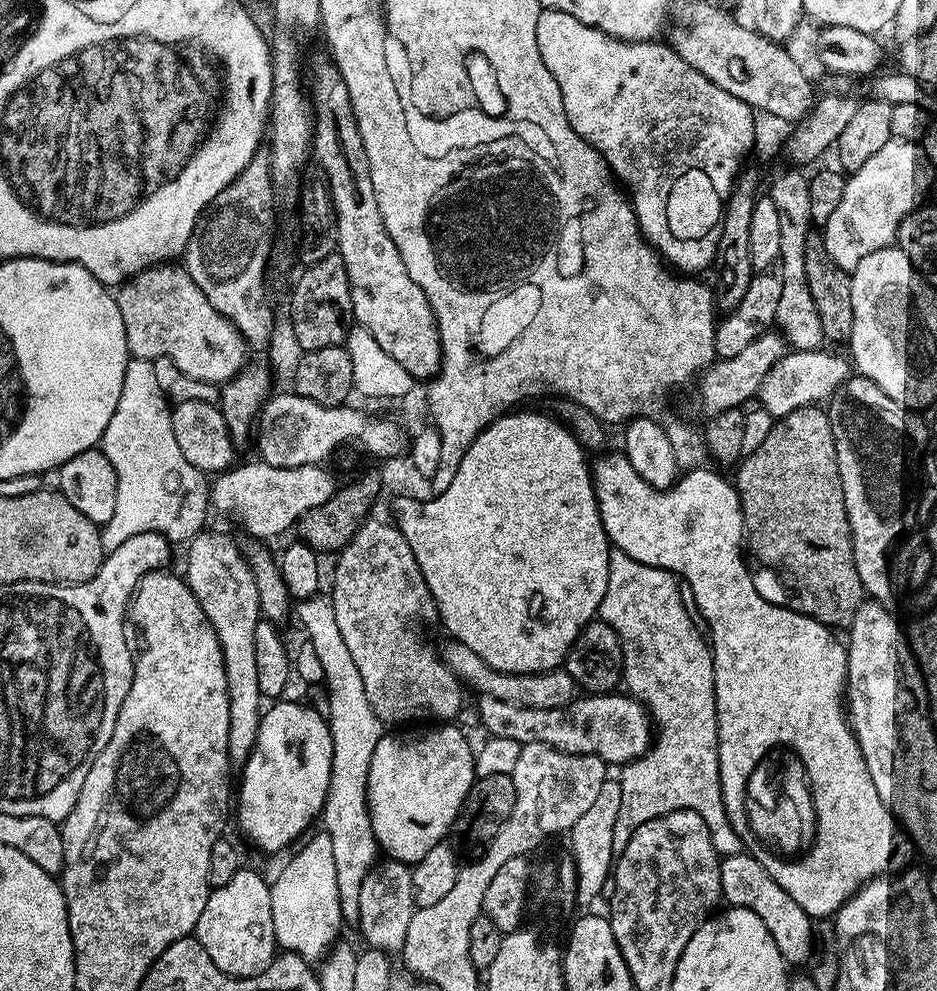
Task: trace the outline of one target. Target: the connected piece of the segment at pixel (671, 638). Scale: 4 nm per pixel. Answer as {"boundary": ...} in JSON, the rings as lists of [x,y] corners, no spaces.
{"boundary":[[[611,549],[608,558],[608,589],[600,603],[598,616],[618,633],[626,645],[623,687],[648,709],[658,729],[658,735],[648,753],[633,760],[631,764],[623,765],[621,772],[624,773],[619,773],[622,806],[618,810],[618,822],[614,824],[612,843],[612,851],[616,854],[623,852],[638,826],[683,808],[694,810],[708,823],[717,852],[724,856],[739,856],[745,851],[744,843],[728,821],[722,802],[712,649],[705,633],[700,633],[692,621],[693,613],[690,610],[695,609],[695,606],[696,599],[692,596],[692,591],[686,586],[682,587],[681,581],[673,573],[664,568],[634,562],[634,558],[630,558],[622,550]]]}

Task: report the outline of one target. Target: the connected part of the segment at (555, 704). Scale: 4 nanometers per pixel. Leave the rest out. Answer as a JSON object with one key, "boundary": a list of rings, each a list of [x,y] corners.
{"boundary":[[[448,642],[444,652],[442,648],[444,665],[455,674],[465,685],[468,684],[480,696],[498,698],[498,702],[514,702],[514,706],[526,706],[534,710],[554,710],[565,708],[578,696],[578,681],[571,671],[563,667],[555,668],[549,672],[531,672],[530,674],[510,674],[502,670],[493,670],[470,646]]]}

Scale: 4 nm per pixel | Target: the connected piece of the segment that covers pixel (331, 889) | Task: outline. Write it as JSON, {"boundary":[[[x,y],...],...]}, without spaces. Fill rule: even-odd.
{"boundary":[[[317,832],[317,836],[309,835],[291,853],[293,856],[289,858],[288,865],[270,884],[270,910],[274,914],[277,945],[284,952],[293,952],[295,956],[301,956],[309,962],[325,959],[333,945],[341,939],[340,923],[346,920],[340,906],[338,870],[334,870],[334,846],[328,832]]]}

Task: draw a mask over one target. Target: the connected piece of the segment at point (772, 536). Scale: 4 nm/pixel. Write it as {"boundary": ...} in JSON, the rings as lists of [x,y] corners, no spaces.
{"boundary":[[[800,407],[775,419],[766,442],[739,461],[740,473],[734,476],[740,509],[744,511],[746,544],[752,552],[796,595],[796,611],[814,618],[833,630],[852,627],[854,616],[866,599],[858,570],[854,566],[852,535],[846,518],[846,502],[836,461],[836,443],[831,417],[821,407]]]}

